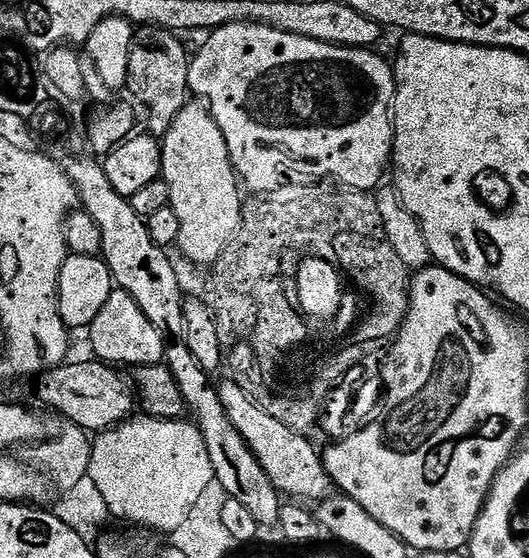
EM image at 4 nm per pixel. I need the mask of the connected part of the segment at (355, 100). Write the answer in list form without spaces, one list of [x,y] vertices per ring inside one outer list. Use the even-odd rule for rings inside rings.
[[[231,23],[219,29],[208,32],[204,36],[205,44],[189,60],[189,90],[198,100],[204,101],[213,120],[219,125],[223,137],[227,141],[229,156],[233,158],[233,165],[237,168],[238,176],[243,180],[244,186],[250,192],[262,190],[263,183],[253,176],[253,167],[262,163],[265,167],[281,167],[285,171],[298,171],[303,173],[317,173],[329,179],[338,179],[347,185],[372,186],[374,189],[382,186],[387,172],[391,167],[393,158],[393,94],[397,92],[397,77],[394,68],[378,52],[363,47],[341,47],[327,45],[323,41],[311,41],[311,37],[299,37],[295,33],[283,33],[274,27],[262,23]]]

